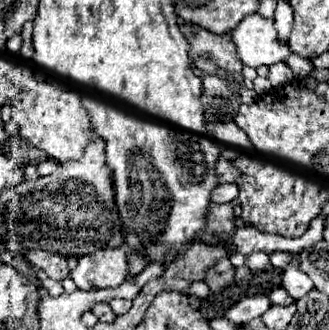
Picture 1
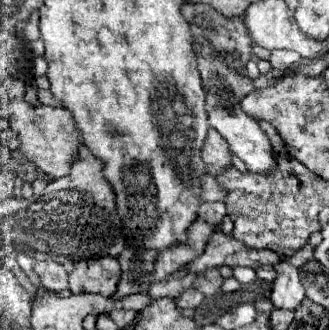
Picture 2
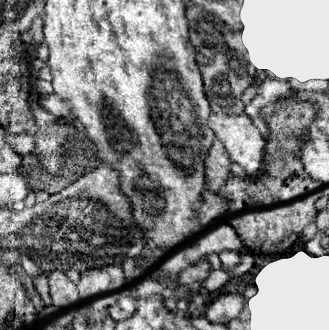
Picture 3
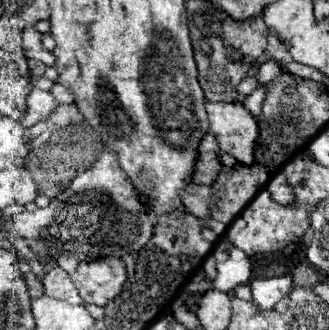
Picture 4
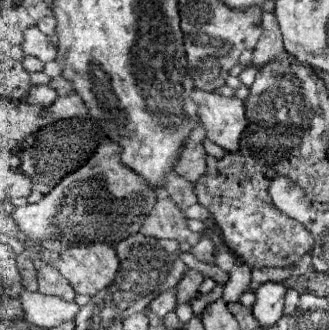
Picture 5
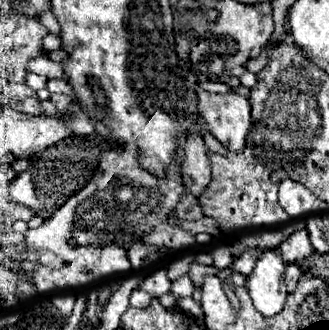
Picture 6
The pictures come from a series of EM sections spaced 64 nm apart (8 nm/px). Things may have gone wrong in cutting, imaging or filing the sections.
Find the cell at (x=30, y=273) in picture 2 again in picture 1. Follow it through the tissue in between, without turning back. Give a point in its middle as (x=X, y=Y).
(x=55, y=289)

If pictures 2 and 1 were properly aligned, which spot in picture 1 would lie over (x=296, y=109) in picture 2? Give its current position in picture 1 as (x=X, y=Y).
(x=286, y=132)

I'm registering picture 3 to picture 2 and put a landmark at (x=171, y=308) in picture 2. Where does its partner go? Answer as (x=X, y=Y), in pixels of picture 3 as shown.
(x=166, y=299)

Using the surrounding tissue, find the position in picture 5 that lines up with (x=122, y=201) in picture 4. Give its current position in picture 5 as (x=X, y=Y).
(x=115, y=194)

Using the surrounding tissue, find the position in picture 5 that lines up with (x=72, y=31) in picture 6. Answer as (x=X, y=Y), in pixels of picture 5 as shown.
(x=74, y=14)

